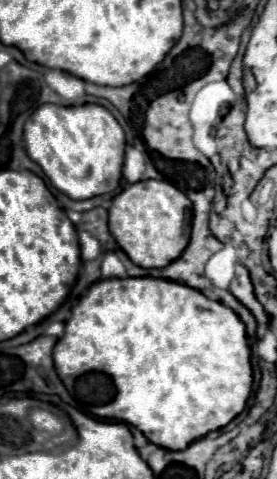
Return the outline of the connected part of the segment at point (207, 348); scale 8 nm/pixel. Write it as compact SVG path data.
M106 278L98 280L88 288L88 294L78 302L72 310L72 318L66 322L64 336L54 346L54 366L58 376L62 378L70 396L84 408L84 412L106 418L106 420L120 420L126 424L136 426L152 444L168 448L168 450L184 450L194 440L206 436L212 430L224 428L230 420L234 420L246 406L246 400L252 390L252 364L250 364L250 348L246 340L246 328L242 320L226 308L222 302L206 298L200 290L194 290L186 284L178 284L164 278Z

